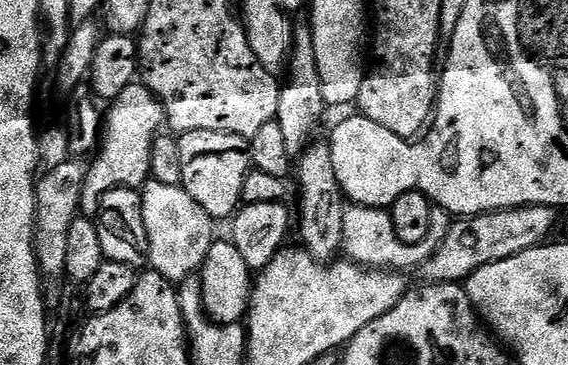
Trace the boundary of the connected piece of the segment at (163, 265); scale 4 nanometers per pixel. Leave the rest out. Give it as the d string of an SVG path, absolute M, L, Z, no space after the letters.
M150 179L145 182L140 195L143 203L143 223L147 223L147 239L149 240L148 264L152 272L163 275L174 283L186 281L188 277L194 276L200 270L207 259L207 251L211 251L215 240L214 218L209 217L207 211L203 211L203 207L199 207L199 203L195 203L195 199L191 199L191 195L187 195L187 191L180 185L159 183Z

